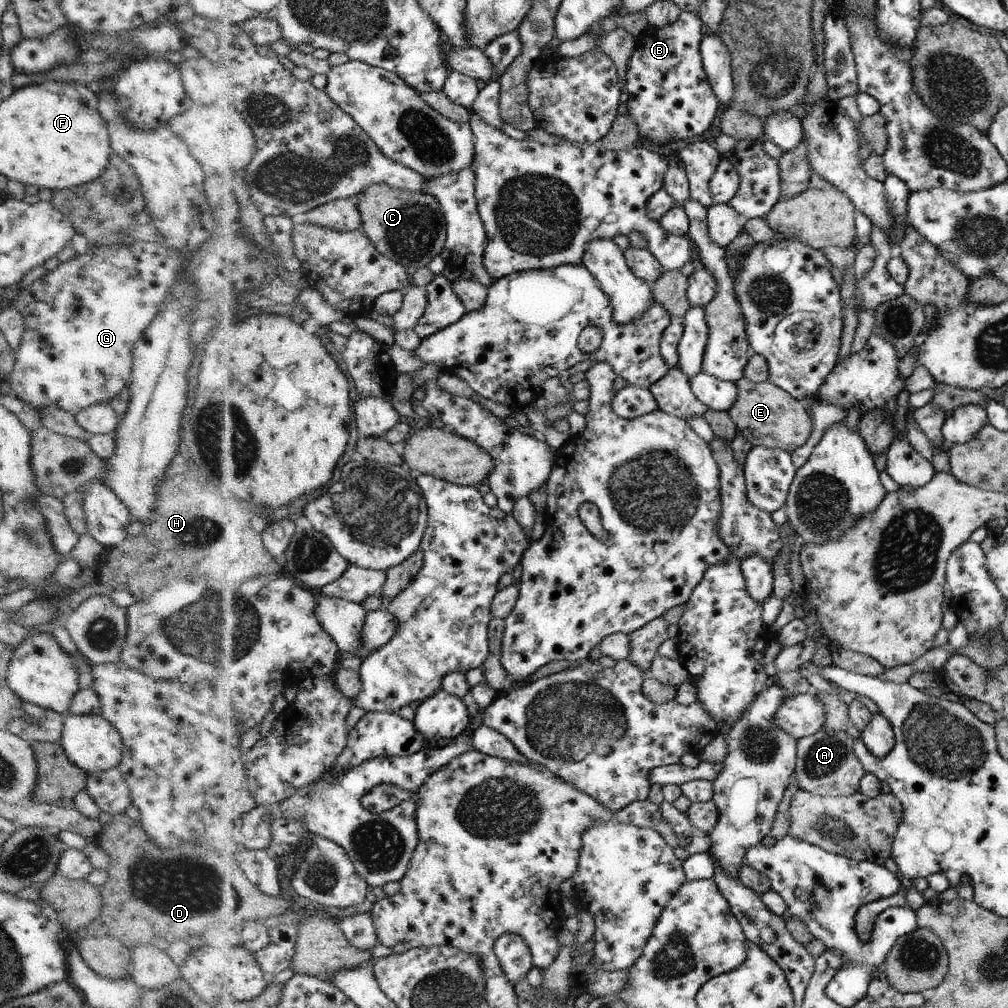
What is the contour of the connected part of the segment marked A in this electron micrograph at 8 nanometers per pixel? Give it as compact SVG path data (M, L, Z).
M822 727L812 736L797 742L796 782L800 790L818 796L847 797L860 790L861 779L865 776L865 765L854 752L854 739L845 731L833 731Z

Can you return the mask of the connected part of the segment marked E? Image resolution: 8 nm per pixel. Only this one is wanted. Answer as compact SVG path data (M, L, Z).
M743 377L735 383L739 393L738 400L728 414L736 424L737 430L744 434L744 438L752 447L762 445L786 450L788 454L792 454L806 444L813 430L813 422L803 402L796 400L785 389L769 380L755 383Z

